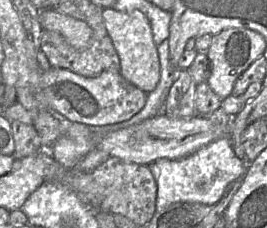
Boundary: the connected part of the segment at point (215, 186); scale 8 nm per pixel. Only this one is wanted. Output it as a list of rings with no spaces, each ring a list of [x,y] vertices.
[[[226,135],[184,158],[160,159],[147,165],[157,183],[156,211],[176,202],[217,203],[229,184],[245,176],[249,163],[236,155],[231,139]]]

